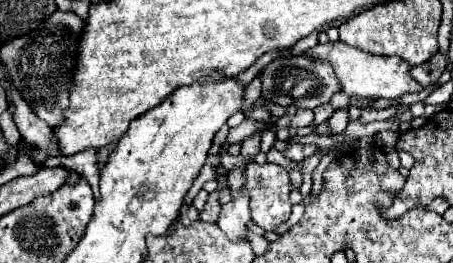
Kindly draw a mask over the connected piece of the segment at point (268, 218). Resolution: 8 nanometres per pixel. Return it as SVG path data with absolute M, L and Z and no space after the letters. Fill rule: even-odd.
M251 161L245 167L245 191L253 203L253 221L265 231L275 231L291 215L289 175L283 167Z

